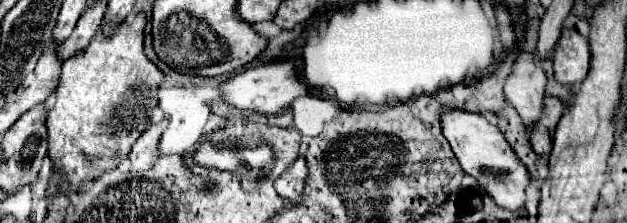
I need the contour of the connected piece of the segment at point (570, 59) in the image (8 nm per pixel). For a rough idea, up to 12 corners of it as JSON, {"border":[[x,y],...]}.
{"border":[[563,29],[553,55],[555,79],[579,85],[591,67],[589,43]]}

